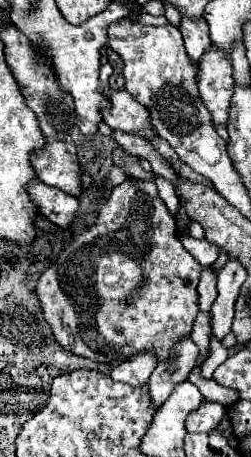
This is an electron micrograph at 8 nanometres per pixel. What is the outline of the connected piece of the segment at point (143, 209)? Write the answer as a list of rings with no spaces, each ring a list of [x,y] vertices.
[[[128,177],[124,183],[116,185],[108,197],[108,203],[100,209],[100,215],[96,219],[96,223],[84,231],[82,235],[78,235],[64,251],[62,255],[56,259],[56,263],[52,263],[44,273],[42,277],[38,279],[38,299],[40,299],[40,305],[44,309],[44,319],[50,323],[52,331],[54,331],[54,337],[56,341],[76,353],[76,355],[84,355],[84,357],[90,357],[94,361],[112,361],[112,363],[120,363],[132,355],[138,355],[146,349],[156,349],[158,351],[158,359],[166,359],[170,355],[170,349],[174,347],[174,343],[188,335],[192,331],[192,325],[194,325],[194,319],[196,315],[200,313],[198,309],[198,281],[200,281],[200,263],[182,247],[180,239],[178,239],[178,229],[176,229],[176,221],[172,217],[172,213],[168,211],[166,203],[162,201],[162,197],[158,195],[158,189],[152,181],[142,181],[142,179],[136,179],[136,177]]]

